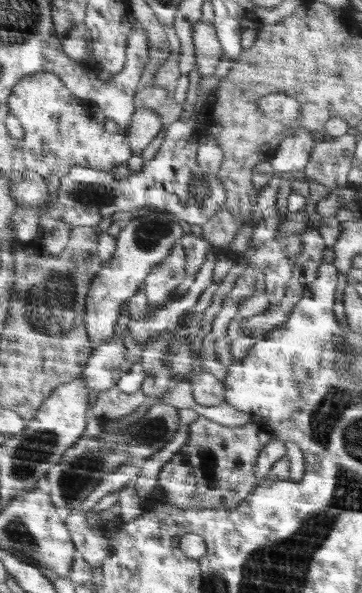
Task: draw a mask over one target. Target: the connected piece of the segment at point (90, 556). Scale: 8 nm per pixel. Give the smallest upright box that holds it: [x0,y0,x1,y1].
[66,511,108,570]

